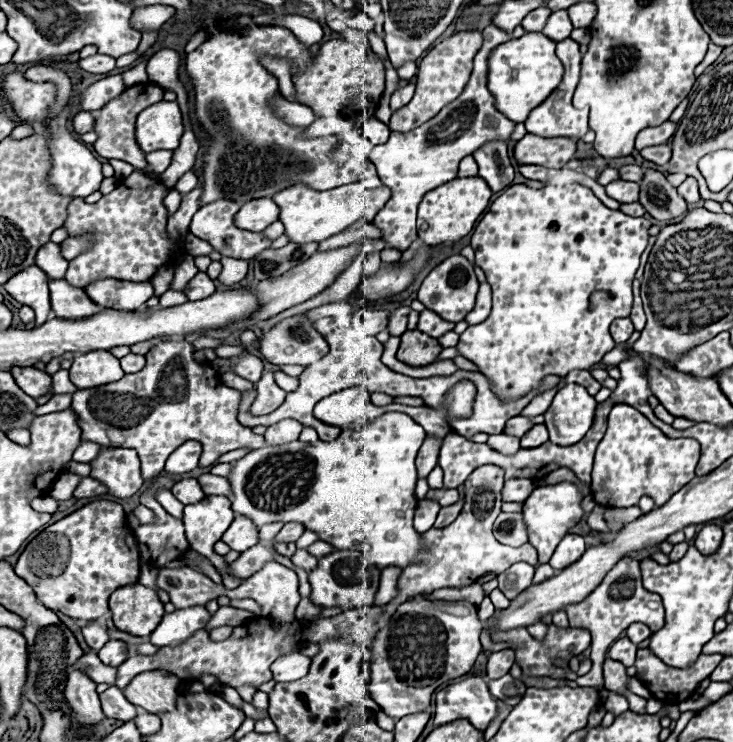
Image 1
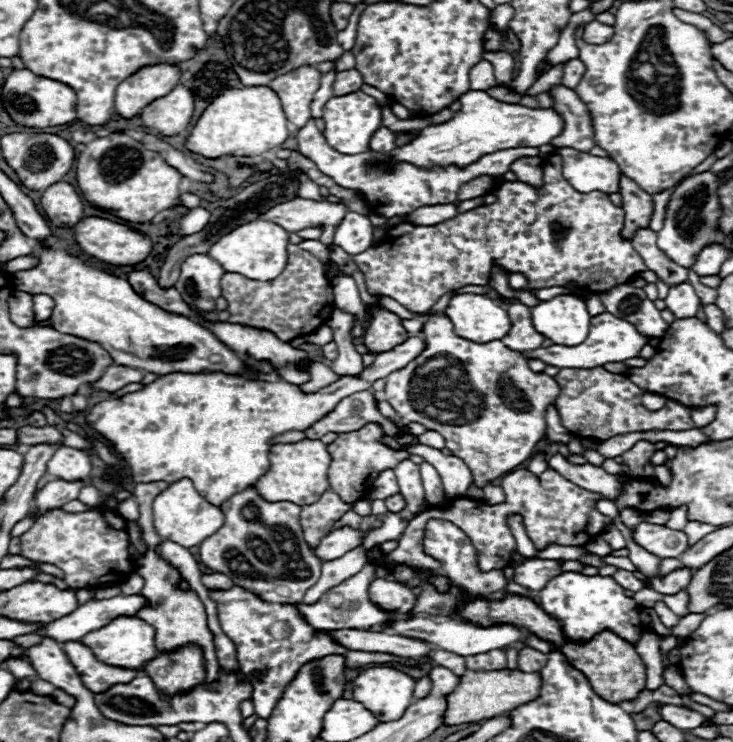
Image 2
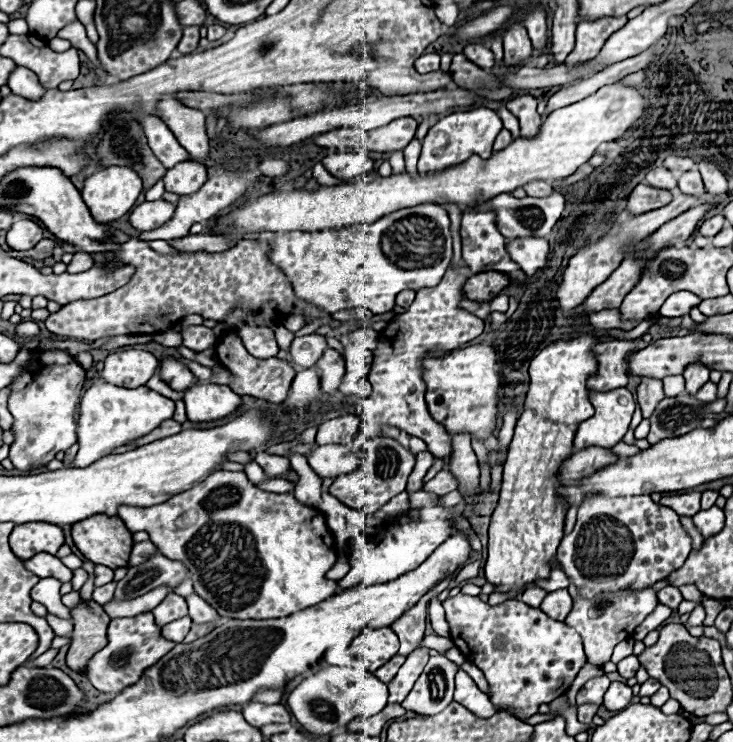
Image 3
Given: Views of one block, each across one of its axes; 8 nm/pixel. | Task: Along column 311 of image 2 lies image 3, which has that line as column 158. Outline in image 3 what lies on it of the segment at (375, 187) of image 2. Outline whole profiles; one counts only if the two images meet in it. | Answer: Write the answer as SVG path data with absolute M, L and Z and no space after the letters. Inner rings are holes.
M148 116L142 120L142 126L148 136L148 144L150 144L152 152L166 168L172 168L178 162L188 160L188 152L180 146L180 142L172 134L172 130L162 120Z

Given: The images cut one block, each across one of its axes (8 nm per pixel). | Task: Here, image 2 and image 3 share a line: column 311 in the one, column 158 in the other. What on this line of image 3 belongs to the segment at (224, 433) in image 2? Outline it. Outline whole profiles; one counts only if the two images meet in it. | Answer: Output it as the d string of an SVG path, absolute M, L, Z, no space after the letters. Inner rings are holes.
M108 382L90 386L80 402L80 418L76 430L80 450L76 454L74 466L86 468L88 464L94 464L96 460L112 454L114 448L126 446L128 442L150 434L154 428L158 428L164 420L170 420L172 416L174 416L174 400L160 396L158 392L146 386L134 390L118 388Z

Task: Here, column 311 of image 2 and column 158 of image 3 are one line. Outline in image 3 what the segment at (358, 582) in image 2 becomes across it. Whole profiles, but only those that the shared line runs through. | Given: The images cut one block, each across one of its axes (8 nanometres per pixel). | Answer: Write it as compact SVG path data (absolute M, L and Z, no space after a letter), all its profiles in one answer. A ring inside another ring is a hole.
M170 592L170 594L152 610L152 614L154 614L154 618L156 618L156 624L164 626L164 624L168 624L168 622L172 622L172 620L178 620L178 618L182 618L182 616L188 614L188 610L186 610L186 600L184 600L182 596L178 596L178 594Z

